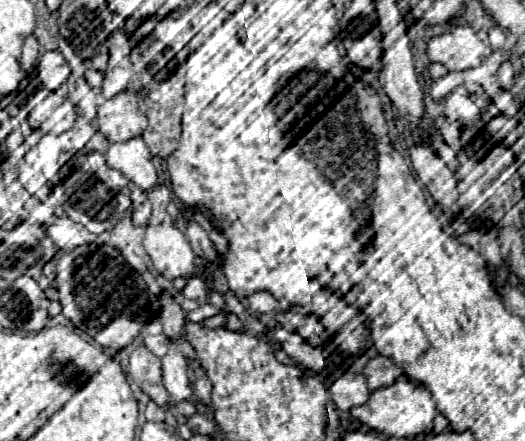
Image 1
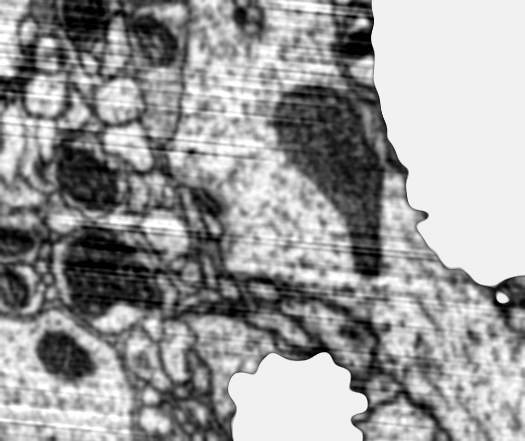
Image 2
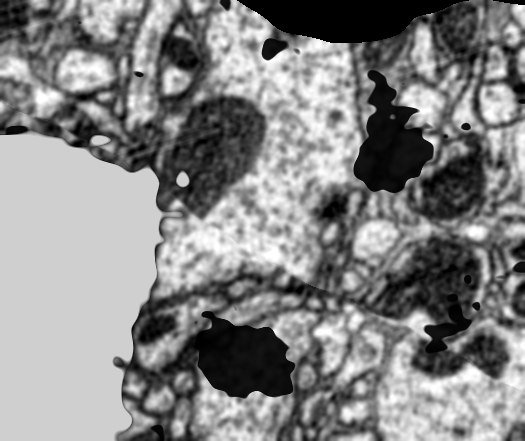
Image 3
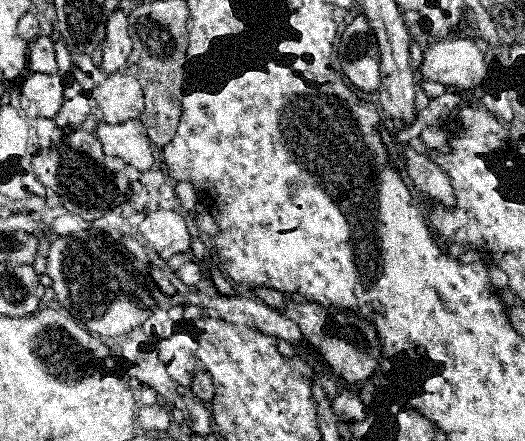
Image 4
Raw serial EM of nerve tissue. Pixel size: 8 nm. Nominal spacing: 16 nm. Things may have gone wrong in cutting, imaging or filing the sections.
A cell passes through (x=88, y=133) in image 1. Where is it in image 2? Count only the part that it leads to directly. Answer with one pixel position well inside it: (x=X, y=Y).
(x=78, y=114)

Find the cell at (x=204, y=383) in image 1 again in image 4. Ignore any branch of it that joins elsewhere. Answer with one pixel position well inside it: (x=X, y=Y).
(x=203, y=388)

